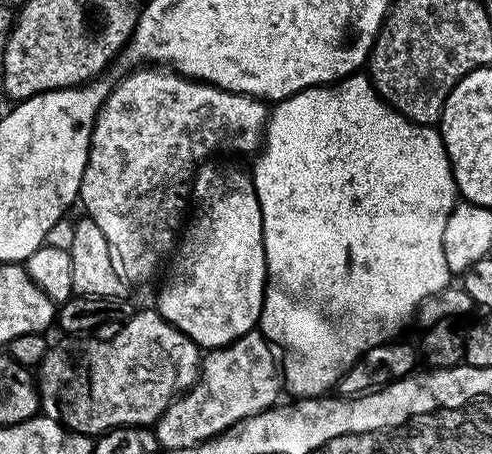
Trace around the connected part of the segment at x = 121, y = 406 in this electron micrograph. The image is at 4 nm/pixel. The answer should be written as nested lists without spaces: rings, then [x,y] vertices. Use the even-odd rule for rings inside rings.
[[[153,308],[135,312],[129,321],[125,322],[117,330],[119,331],[115,337],[110,337],[107,341],[90,341],[94,339],[78,339],[74,346],[71,347],[70,353],[66,349],[51,348],[50,354],[44,358],[42,364],[36,369],[36,384],[40,394],[40,409],[47,417],[57,417],[63,425],[74,430],[75,433],[84,433],[87,435],[97,435],[106,433],[109,429],[116,427],[124,427],[125,425],[144,425],[153,426],[164,415],[164,411],[170,405],[170,402],[176,397],[182,396],[186,390],[191,389],[198,382],[198,374],[200,372],[200,346],[188,339],[188,335],[184,335],[172,323],[165,321],[161,315]]]

